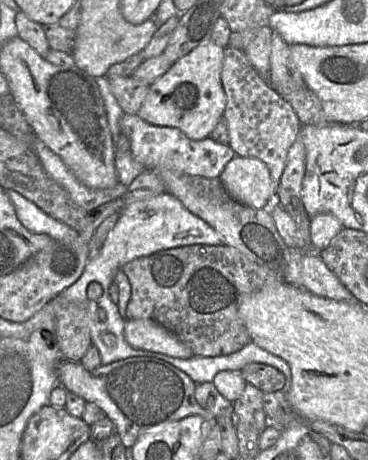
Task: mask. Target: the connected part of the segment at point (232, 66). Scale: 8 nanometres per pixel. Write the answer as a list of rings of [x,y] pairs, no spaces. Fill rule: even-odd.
[[[224,48],[221,82],[226,95],[223,119],[229,130],[228,145],[236,156],[256,158],[268,166],[276,197],[288,151],[299,137],[302,124],[290,103],[271,87],[267,78],[259,75],[242,49]]]

